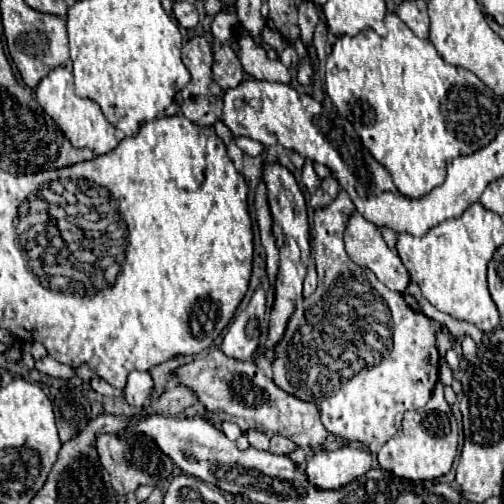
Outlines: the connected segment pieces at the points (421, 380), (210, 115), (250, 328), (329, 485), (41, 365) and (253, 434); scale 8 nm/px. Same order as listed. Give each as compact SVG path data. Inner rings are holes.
M339 191L339 195L327 207L317 209L313 215L313 257L317 263L319 285L311 297L303 299L303 309L297 309L293 313L283 341L275 347L273 381L283 391L303 401L315 403L329 433L335 433L353 443L357 441L371 453L377 453L379 447L401 429L403 413L423 407L431 397L431 391L439 379L439 353L435 347L435 329L439 329L439 323L415 313L405 303L401 293L387 289L373 275L373 271L361 269L349 259L343 247L343 231L353 211L355 205L351 203L349 195L345 191ZM369 299L383 299L379 301L383 309L371 309L373 301Z
M193 37L187 41L187 45L183 47L183 61L191 73L191 81L189 85L181 91L181 111L183 115L193 121L195 125L215 125L215 121L221 119L221 107L223 107L223 89L213 81L211 75L211 65L213 65L213 51L211 45L203 39L203 37Z
M259 287L247 309L241 311L227 327L227 333L221 341L221 351L233 359L251 359L261 339L261 325L265 317L265 293Z
M343 447L337 451L317 449L307 461L305 475L317 489L341 489L371 469L371 453L359 447Z
M43 357L43 359L37 359L35 361L35 369L39 373L47 373L51 377L63 377L63 379L69 379L75 375L75 371L69 367L69 365L61 365L49 357Z
M249 431L247 437L249 437L251 447L255 447L255 449L269 449L269 437L267 435L263 435L259 431Z

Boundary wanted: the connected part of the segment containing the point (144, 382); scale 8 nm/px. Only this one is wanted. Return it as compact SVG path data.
M131 371L127 377L127 385L123 389L123 397L131 407L143 407L151 397L153 379L147 371Z

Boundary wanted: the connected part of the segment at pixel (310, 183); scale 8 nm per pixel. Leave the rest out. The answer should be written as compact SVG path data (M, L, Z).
M307 159L307 161L305 161L305 165L303 165L301 181L303 181L303 185L307 187L307 191L309 191L309 193L315 193L315 191L317 191L317 187L321 185L321 181L319 181L319 177L317 177L315 169L313 169L313 163L311 163L309 159Z

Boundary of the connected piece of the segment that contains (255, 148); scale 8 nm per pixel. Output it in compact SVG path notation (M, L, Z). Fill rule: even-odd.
M237 137L235 143L237 143L237 147L239 147L243 153L247 153L247 155L251 155L251 157L261 155L263 149L265 149L259 141L253 141L253 139L247 139L247 137Z

